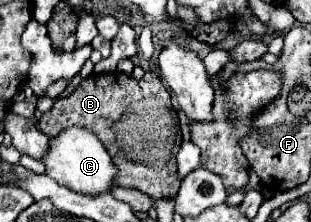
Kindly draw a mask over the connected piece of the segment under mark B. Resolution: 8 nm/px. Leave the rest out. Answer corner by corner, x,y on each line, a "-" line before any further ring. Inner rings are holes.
119,70
109,74
91,74
89,78
81,80
81,84
65,98
59,98
49,112
45,112
37,124
37,128
47,134
49,138
59,136
59,132
65,132
71,126
87,128
93,132
101,144
107,148
109,156
119,168
119,174
125,176
125,188
135,188
151,196
153,200
159,198
173,198
179,190
181,180
177,178
177,162
175,156
181,146
181,132
177,114
171,106
171,96
167,94
165,86
157,78
157,74
147,72
141,80
135,80
133,76
127,76

